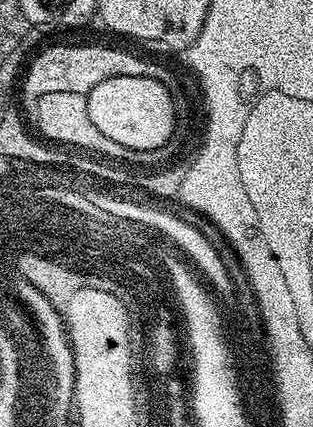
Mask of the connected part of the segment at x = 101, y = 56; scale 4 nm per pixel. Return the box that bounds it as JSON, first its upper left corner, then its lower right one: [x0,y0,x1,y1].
[22,46,178,97]

